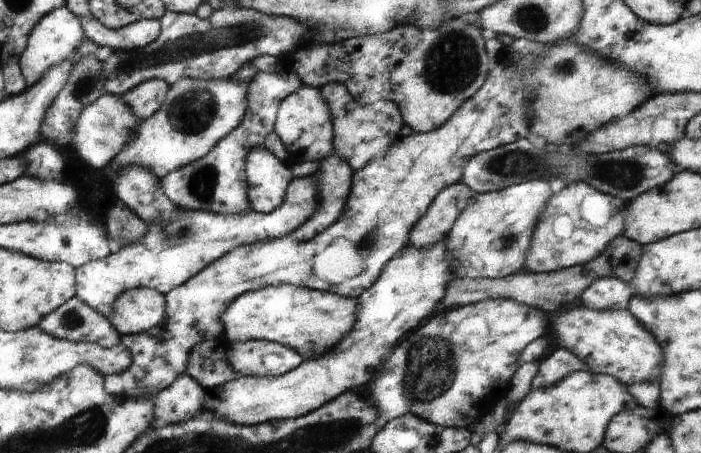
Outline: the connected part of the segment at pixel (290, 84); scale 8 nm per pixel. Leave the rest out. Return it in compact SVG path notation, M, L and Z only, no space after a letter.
M292 68L276 72L256 72L247 93L247 114L243 122L230 132L203 159L196 160L184 168L177 168L160 181L164 194L174 201L177 207L186 210L203 210L214 214L236 214L244 216L252 210L248 196L246 162L252 148L264 144L264 140L275 130L279 104L292 92L296 92L303 82Z

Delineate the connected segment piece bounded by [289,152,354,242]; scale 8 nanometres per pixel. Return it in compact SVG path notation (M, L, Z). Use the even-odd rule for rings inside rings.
M335 152L318 162L318 170L312 175L316 176L316 188L320 188L320 204L316 206L316 212L312 212L311 218L292 232L289 236L292 240L300 242L312 240L314 236L318 236L320 232L331 227L340 218L347 206L347 196L351 194L354 181L354 170L350 168L345 159L340 158Z

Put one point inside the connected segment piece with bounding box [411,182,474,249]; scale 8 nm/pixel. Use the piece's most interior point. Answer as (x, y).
(435, 227)

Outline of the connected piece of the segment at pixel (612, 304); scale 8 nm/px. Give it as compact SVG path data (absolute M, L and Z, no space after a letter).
M600 278L580 295L580 302L592 310L626 310L634 290L620 278Z

